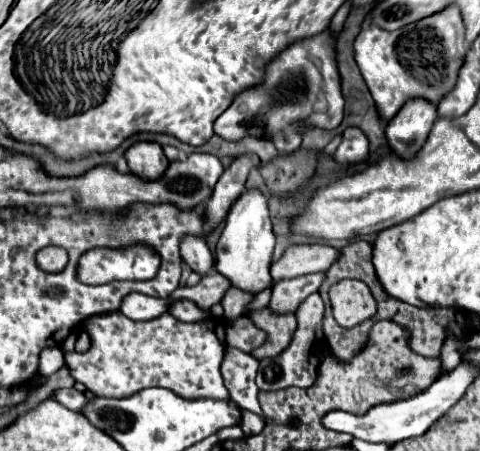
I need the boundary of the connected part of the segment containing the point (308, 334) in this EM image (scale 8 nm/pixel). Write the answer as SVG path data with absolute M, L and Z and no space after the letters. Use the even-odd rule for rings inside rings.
M314 293L296 311L298 329L296 329L296 337L292 337L292 343L288 345L288 349L284 349L284 353L280 353L280 357L260 361L258 375L256 375L256 385L260 391L278 391L284 387L300 387L300 389L312 387L312 383L318 377L318 367L324 359L324 347L326 347L324 331L322 331L322 315L324 315L324 303L322 303L320 295Z

